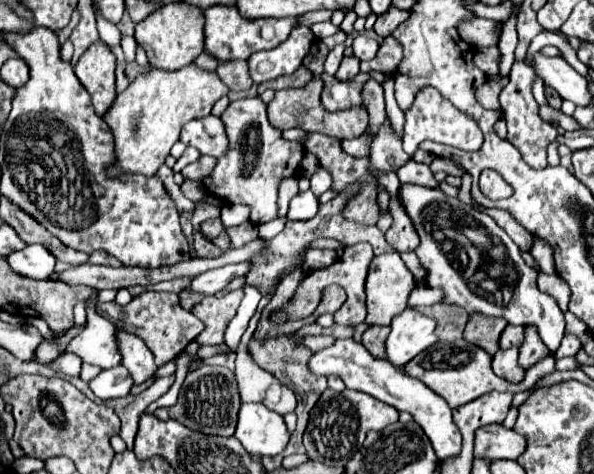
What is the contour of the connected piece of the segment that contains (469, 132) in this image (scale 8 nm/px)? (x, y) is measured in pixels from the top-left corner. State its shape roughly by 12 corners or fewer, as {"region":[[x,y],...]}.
{"region":[[433,87],[405,113],[403,151],[421,141],[477,151],[475,119]]}

